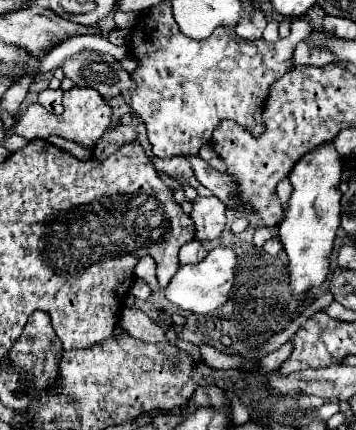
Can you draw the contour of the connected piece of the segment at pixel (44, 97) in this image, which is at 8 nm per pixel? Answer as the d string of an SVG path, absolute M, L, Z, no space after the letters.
M45 89L39 93L39 105L43 105L49 113L53 115L59 115L63 111L63 105L61 105L61 97L63 97L63 91L61 89Z

